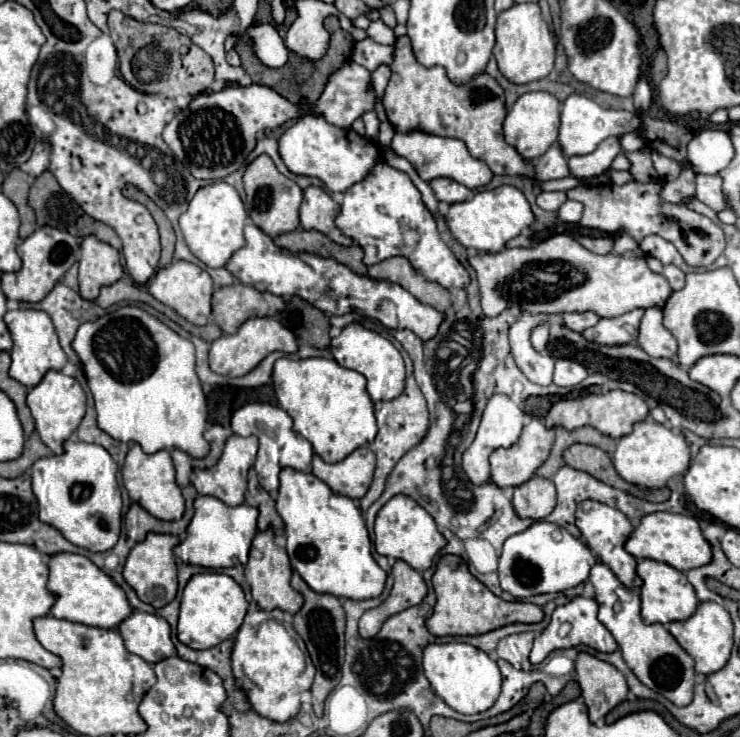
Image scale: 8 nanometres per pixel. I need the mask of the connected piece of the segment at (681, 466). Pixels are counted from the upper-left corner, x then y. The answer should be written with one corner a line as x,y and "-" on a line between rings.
648,418
634,424
634,430
620,438
612,460
614,468
624,480
638,484
642,488
662,488
670,478
686,472
690,464
690,446
684,434
676,434
664,424
658,424

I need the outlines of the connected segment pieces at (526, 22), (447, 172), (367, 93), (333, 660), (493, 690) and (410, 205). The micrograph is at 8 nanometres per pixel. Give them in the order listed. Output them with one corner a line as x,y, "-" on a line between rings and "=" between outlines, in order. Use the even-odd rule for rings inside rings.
514,4
498,14
496,20
496,46
494,58
504,78
512,84
528,84
546,78
554,68
556,46
548,24
542,20
538,4
=
418,130
408,132
408,134
396,132
394,140
392,140
392,150
398,156
404,156
416,168
420,178
426,182
444,176
444,178
456,180
468,188
480,188
480,186
486,186
494,178
494,172
488,168
488,164
472,158
466,144
456,138
442,138
442,136
434,136
434,134
426,134
426,132
418,132
=
346,62
338,72
330,76
320,100
316,102
314,112
322,114
334,126
350,128
356,118
360,118
364,112
374,110
374,104
376,104
376,94
372,88
372,72
356,62
=
298,572
292,574
292,588
298,590
304,596
304,606
294,614
294,630
302,636
302,640
306,642
308,654
316,666
316,678
312,684
312,706
314,712
318,716
322,716
322,708
324,708
326,696
330,694
330,690
340,682
340,668
344,662
344,626
346,626
346,616
344,616
344,608
340,604
340,600
332,594
318,594
314,592
300,576
=
428,644
424,650
424,672
432,690
456,712
478,714
494,706
502,686
502,674
498,664
472,644
=
380,160
364,182
354,184
344,192
336,226
364,250
364,264
372,266
392,256
406,256
424,278
438,282
444,288
466,288
470,276
450,246
442,240
436,220
424,206
418,188
408,174

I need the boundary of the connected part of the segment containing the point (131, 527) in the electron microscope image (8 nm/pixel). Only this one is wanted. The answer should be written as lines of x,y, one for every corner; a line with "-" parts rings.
132,504
130,510
126,512
126,518
124,518
124,526
126,526
126,534
128,534
128,540
132,542
142,542
146,538
148,532
166,532
166,534
174,534
174,536
180,536
186,532
186,526
190,522
190,514
186,514
184,518
176,520
176,522
164,522
164,520
158,520
154,516
150,516
140,504

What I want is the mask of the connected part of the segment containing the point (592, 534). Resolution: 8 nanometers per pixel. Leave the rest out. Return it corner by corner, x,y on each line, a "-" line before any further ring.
584,500
576,508
576,526
586,538
586,544
590,546
590,550
618,576
618,580
622,580
622,584
626,584
628,588
642,586
642,580
636,574
636,558
624,550
624,542
628,540
634,528
618,508
610,508
608,504
602,504
598,500

